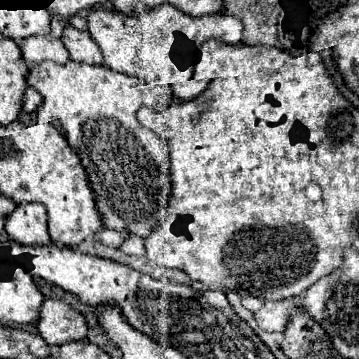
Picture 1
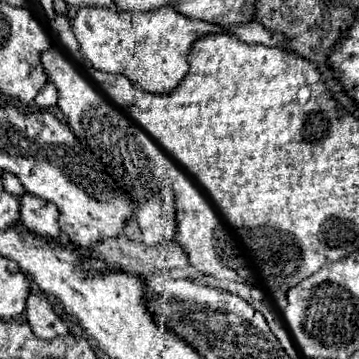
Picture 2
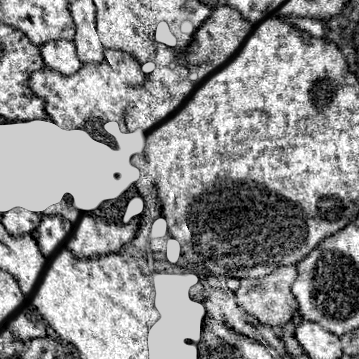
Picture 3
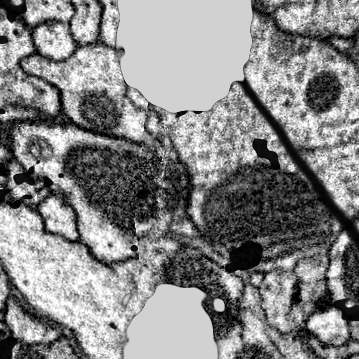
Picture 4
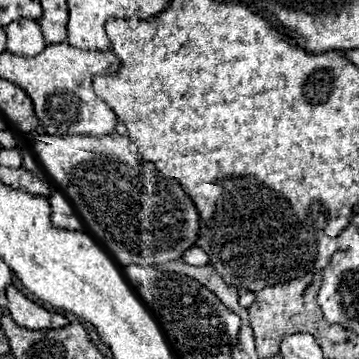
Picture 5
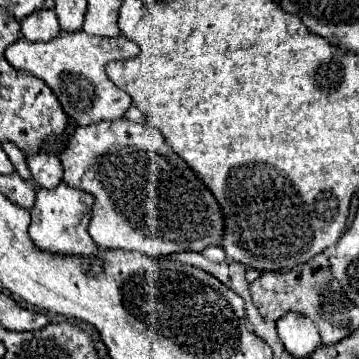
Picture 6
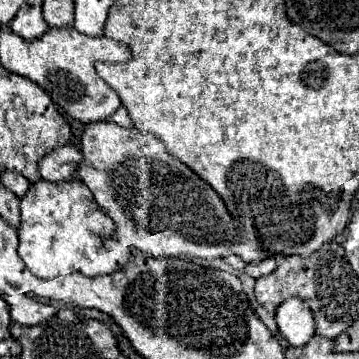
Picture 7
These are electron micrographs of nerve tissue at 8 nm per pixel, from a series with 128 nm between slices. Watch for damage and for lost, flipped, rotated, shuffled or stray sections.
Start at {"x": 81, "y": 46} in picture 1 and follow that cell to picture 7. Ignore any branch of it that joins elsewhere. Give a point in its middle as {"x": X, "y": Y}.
{"x": 58, "y": 4}

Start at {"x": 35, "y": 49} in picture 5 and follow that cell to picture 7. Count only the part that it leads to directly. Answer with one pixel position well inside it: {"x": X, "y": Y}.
{"x": 30, "y": 24}

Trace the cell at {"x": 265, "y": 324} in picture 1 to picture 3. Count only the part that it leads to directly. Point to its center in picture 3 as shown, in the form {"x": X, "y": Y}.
{"x": 270, "y": 300}

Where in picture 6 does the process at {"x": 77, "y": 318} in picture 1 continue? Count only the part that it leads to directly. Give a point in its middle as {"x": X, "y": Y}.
{"x": 9, "y": 313}

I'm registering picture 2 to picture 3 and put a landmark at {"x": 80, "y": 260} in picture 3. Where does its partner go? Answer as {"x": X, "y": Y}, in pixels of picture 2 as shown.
{"x": 97, "y": 253}

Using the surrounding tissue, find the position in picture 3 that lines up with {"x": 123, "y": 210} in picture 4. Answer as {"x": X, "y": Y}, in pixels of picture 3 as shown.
{"x": 110, "y": 209}

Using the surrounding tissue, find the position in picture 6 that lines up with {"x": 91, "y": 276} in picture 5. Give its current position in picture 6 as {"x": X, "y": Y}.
{"x": 74, "y": 282}

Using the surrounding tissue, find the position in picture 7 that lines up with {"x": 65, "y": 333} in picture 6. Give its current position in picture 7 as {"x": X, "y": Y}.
{"x": 74, "y": 329}

